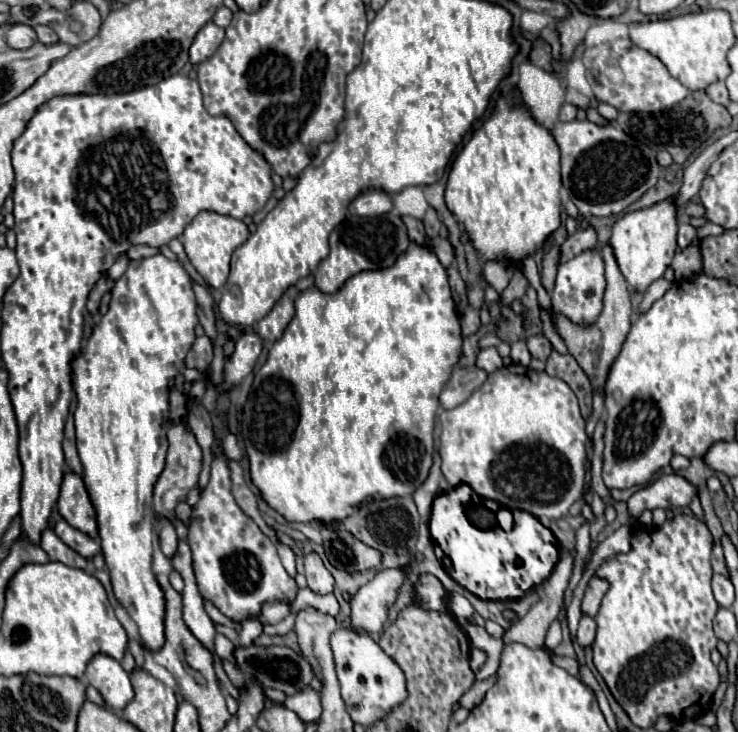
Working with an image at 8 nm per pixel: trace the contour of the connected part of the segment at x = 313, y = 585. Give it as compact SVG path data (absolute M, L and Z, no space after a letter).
M308 553L304 557L304 567L306 567L308 589L312 589L316 595L326 595L334 591L334 577L328 573L328 569L322 565L316 553Z

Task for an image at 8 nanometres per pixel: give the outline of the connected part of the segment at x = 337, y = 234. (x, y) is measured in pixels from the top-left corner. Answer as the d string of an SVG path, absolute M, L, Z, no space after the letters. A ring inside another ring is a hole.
M394 213L380 217L348 217L330 233L330 253L314 271L316 287L322 293L336 293L336 289L340 289L340 285L344 285L344 281L348 281L348 277L354 277L356 273L392 267L396 263L396 257L400 257L400 253L404 253L408 245L410 239L406 225Z

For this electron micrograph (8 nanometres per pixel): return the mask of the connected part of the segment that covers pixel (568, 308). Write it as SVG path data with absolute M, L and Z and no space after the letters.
M588 249L558 267L556 283L550 293L552 307L556 313L568 317L568 321L572 321L574 325L592 325L592 321L596 321L604 305L604 289L606 289L606 281L604 281L602 255L596 249Z

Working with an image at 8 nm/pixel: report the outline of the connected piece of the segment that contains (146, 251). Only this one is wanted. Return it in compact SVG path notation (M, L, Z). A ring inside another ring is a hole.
M134 245L134 247L130 247L128 249L128 257L134 261L134 259L144 259L144 257L152 257L152 255L156 255L158 253L158 249L152 249L152 247L148 247L148 245Z

